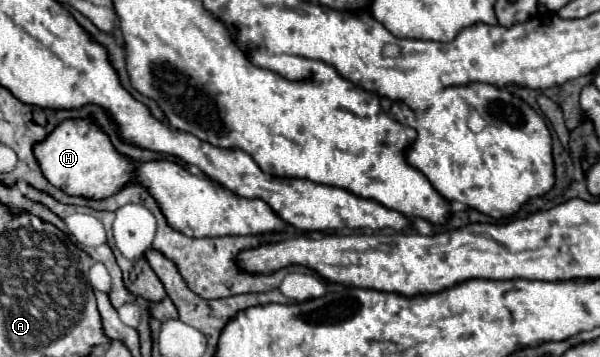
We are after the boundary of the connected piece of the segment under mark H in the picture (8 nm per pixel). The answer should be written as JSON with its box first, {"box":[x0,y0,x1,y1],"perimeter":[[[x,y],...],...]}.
{"box":[34,117,288,237],"perimeter":[[[92,117],[86,119],[66,119],[56,125],[42,141],[34,143],[36,161],[44,177],[64,191],[66,195],[106,199],[118,193],[124,185],[142,185],[158,203],[166,223],[188,237],[220,237],[220,235],[260,235],[260,233],[280,233],[288,223],[270,209],[262,199],[244,199],[230,189],[194,175],[182,165],[170,159],[156,159],[138,163],[122,153],[118,153],[110,137],[98,127]]]}

